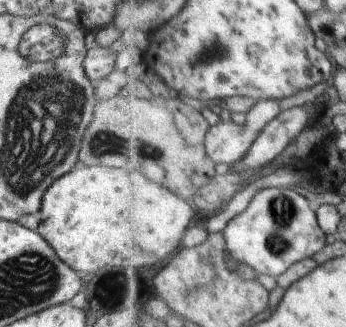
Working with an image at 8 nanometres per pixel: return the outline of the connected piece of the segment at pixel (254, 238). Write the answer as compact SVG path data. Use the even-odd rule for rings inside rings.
M288 186L260 191L248 208L227 224L224 231L233 261L247 264L257 275L269 274L275 279L285 274L292 264L305 258L315 258L328 245L327 233L319 224L315 205Z

